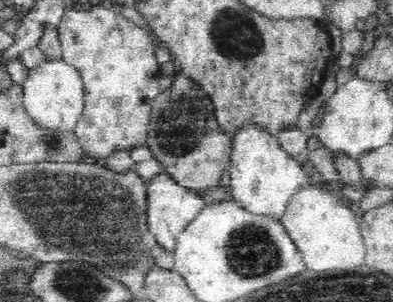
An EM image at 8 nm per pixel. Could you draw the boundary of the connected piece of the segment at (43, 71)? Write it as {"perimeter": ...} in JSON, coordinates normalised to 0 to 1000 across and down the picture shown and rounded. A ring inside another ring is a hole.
{"perimeter":[[[117,189],[109,209],[87,215],[69,228],[69,255],[56,278],[61,301],[64,361],[84,384],[92,404],[115,417],[142,421],[155,430],[188,427],[214,351],[214,265],[209,262],[201,225],[186,212],[165,205],[155,192]]]}

